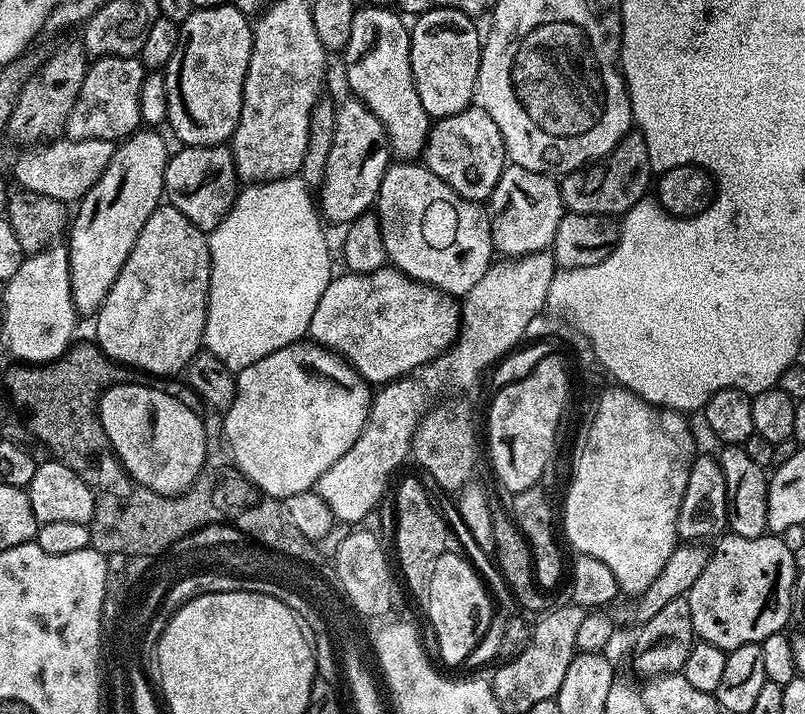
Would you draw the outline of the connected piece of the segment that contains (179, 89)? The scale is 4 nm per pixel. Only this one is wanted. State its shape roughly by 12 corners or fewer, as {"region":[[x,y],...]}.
{"region":[[231,2],[180,24],[163,69],[181,145],[228,144],[253,21]]}

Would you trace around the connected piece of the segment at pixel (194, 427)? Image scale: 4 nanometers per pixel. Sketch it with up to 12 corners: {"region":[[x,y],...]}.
{"region":[[151,383],[112,384],[98,415],[129,475],[163,496],[196,481],[208,428]]}

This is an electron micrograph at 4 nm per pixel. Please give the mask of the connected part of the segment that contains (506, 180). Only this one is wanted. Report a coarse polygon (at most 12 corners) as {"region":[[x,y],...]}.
{"region":[[509,163],[490,197],[504,258],[551,249],[559,183]]}

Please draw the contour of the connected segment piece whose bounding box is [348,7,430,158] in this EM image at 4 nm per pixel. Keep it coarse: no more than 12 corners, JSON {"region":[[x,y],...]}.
{"region":[[361,7],[372,45],[348,88],[382,122],[400,158],[416,158],[430,118],[410,70],[399,11]]}

